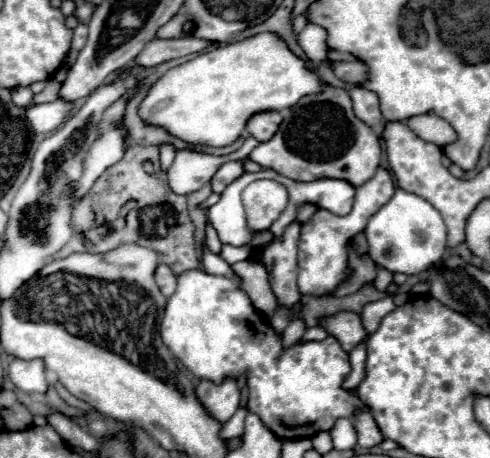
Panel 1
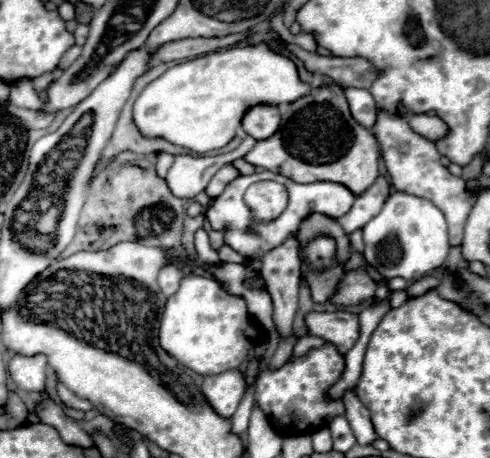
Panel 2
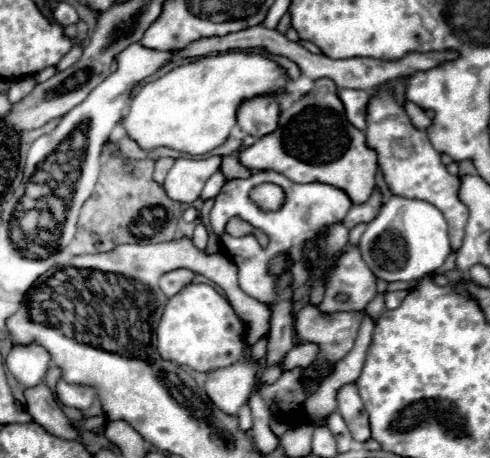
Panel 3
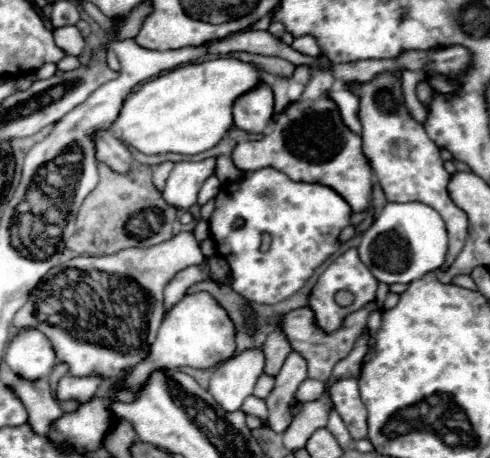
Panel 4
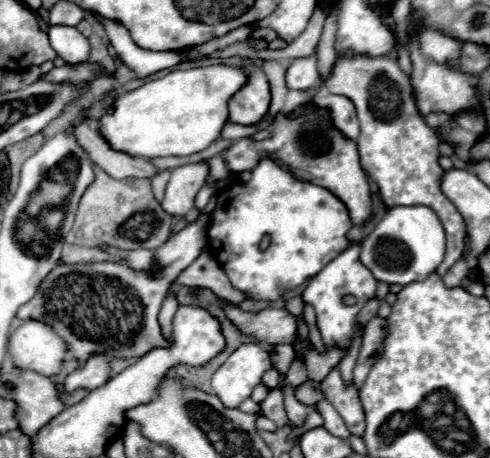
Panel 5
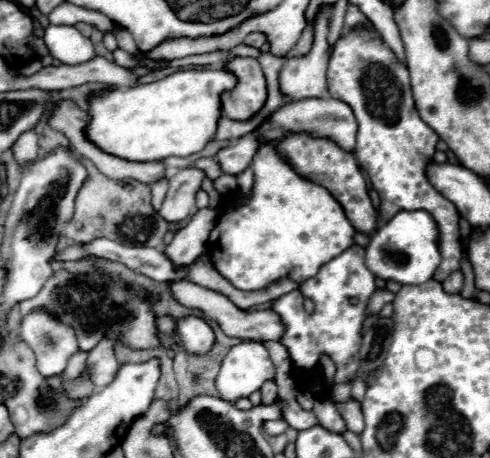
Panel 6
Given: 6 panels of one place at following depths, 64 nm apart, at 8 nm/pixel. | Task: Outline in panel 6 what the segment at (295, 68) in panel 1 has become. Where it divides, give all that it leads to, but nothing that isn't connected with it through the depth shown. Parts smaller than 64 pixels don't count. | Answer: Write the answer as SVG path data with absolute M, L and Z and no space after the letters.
M196 68L178 70L152 84L100 92L90 100L92 122L86 134L104 152L126 160L148 162L168 156L190 156L216 136L216 124L222 116L220 98L236 84L236 76L226 68Z

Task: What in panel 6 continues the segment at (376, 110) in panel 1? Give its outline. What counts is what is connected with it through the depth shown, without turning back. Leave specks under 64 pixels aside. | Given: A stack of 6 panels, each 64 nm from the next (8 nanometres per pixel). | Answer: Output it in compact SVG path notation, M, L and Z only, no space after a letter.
M322 96L322 98L306 98L306 100L298 100L292 104L282 106L280 110L276 110L272 114L272 118L278 126L282 126L288 132L308 132L316 138L332 138L340 148L354 152L356 146L356 118L354 112L348 104L344 104L342 100L336 100L332 96Z

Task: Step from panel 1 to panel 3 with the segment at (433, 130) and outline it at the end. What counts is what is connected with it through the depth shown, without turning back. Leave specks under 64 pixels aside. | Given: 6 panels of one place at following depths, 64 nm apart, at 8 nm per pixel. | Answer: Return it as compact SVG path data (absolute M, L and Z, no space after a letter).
M406 102L406 114L408 114L408 118L412 120L412 124L414 124L418 130L428 130L428 128L432 126L432 118L430 118L422 108L418 108L418 106L412 104L412 102Z

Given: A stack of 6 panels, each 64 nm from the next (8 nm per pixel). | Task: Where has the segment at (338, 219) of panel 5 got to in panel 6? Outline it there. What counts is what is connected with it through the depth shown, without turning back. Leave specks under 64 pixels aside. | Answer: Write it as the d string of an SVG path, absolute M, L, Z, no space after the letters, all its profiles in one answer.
M260 146L252 170L254 186L248 200L240 198L238 192L224 194L218 222L208 240L214 266L236 288L264 290L280 278L302 284L354 244L354 226L340 202L326 188L300 178L272 146Z

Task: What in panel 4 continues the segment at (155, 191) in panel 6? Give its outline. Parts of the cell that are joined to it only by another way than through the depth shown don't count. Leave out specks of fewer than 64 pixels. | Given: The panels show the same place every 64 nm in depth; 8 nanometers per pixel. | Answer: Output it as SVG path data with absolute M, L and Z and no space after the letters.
M162 162L162 164L158 164L156 168L154 168L154 186L162 192L164 190L164 184L166 184L166 178L168 178L168 174L170 174L170 170L172 170L172 162Z

